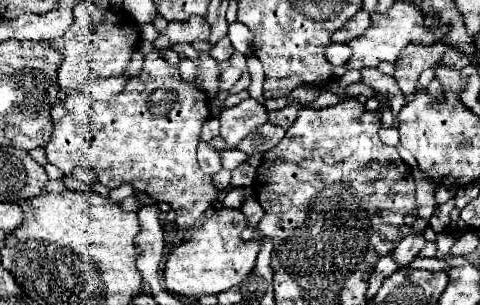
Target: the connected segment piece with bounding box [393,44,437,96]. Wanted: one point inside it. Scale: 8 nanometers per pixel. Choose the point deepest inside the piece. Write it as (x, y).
(416, 58)

